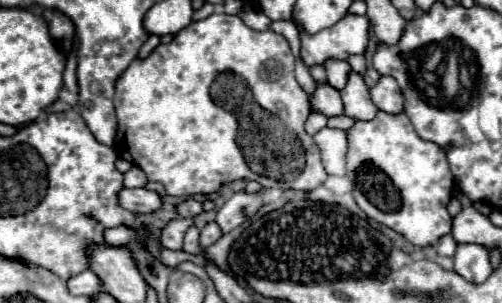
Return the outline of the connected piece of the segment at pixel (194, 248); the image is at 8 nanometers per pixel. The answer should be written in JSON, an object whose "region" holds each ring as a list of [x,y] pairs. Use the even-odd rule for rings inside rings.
{"region":[[[191,227],[185,235],[185,243],[183,243],[183,249],[191,255],[201,255],[203,247],[199,245],[199,229],[197,227]]]}

